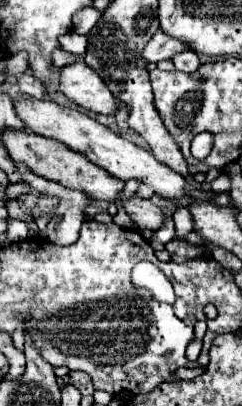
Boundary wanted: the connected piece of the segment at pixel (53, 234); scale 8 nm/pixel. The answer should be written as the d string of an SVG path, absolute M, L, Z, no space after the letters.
M35 173L21 175L33 189L41 193L51 193L59 199L59 211L49 221L47 229L43 231L43 237L57 245L71 245L79 237L81 229L81 217L83 209L91 203L91 197L85 191L79 189L67 189L61 183L47 181Z

